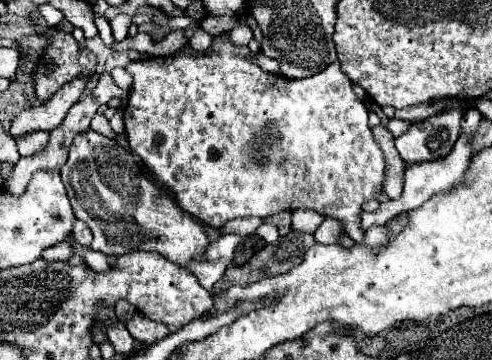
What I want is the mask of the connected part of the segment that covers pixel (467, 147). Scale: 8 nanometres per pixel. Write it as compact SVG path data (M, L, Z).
M472 133L460 135L458 141L456 141L456 145L454 145L454 149L450 151L450 155L446 159L436 159L436 161L430 161L430 163L408 165L406 167L406 181L404 181L402 197L396 199L396 201L380 203L380 209L376 213L362 213L362 229L368 229L372 225L388 223L390 219L394 219L400 213L406 213L406 211L412 211L412 209L422 207L422 203L426 203L432 195L446 193L446 191L452 191L456 185L462 185L464 179L466 179L466 171L468 171L468 167L472 163L472 157L474 157L472 139L474 139Z

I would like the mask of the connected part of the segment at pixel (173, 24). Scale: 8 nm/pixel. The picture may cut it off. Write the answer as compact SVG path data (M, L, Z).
M188 16L182 17L172 17L172 19L168 22L169 31L175 31L176 29L185 29L191 24L200 25L202 20L193 19Z

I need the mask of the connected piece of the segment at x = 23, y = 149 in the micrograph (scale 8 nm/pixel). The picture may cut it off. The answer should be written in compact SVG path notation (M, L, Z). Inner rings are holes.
M32 131L30 135L22 135L22 139L16 139L18 151L22 157L30 157L38 151L42 151L48 143L48 133L46 131Z

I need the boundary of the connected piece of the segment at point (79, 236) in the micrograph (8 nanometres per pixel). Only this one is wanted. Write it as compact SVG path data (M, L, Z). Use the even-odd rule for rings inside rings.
M78 221L78 223L74 225L74 239L76 239L80 245L86 245L86 247L92 243L92 231L86 227L86 223Z

